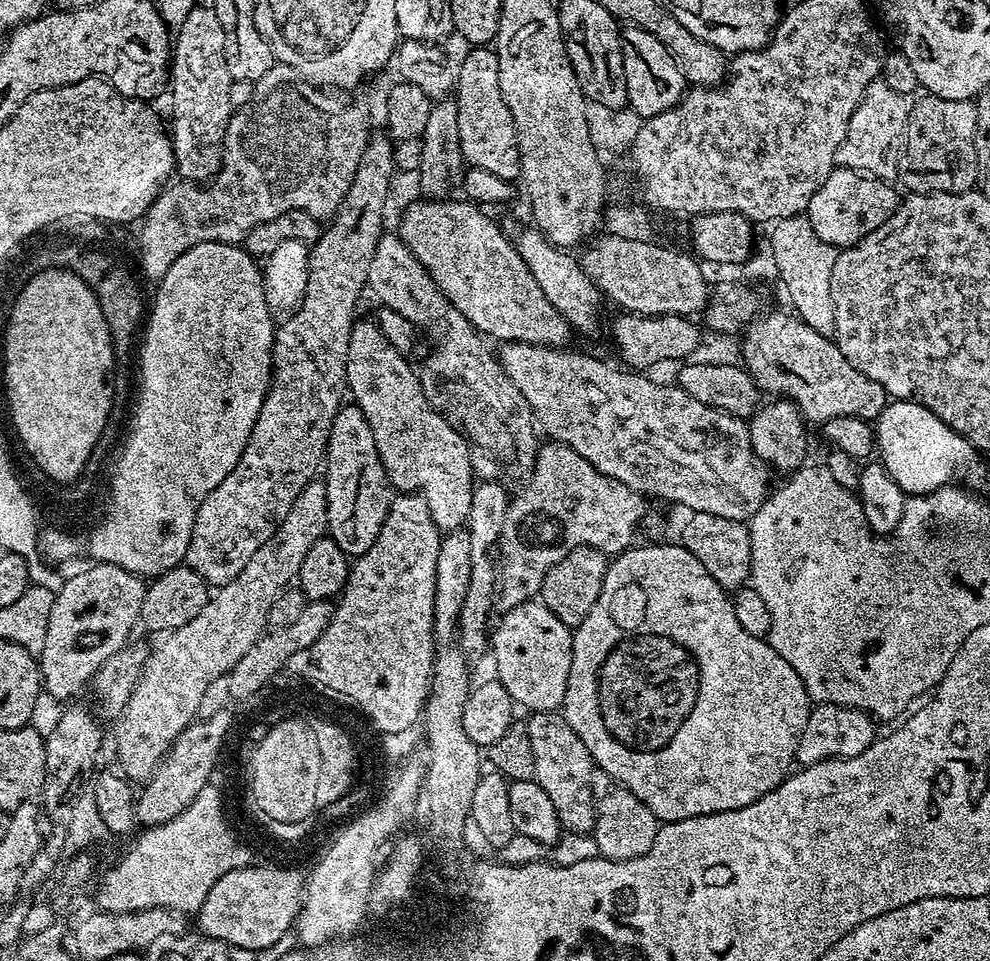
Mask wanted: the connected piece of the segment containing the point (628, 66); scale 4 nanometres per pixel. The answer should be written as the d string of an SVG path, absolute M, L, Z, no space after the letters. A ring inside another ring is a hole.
M629 24L621 27L622 66L626 70L626 94L628 108L636 111L640 118L657 116L670 110L683 98L686 91L686 81L682 70L678 70L674 58L670 58L670 50L658 42L654 34Z

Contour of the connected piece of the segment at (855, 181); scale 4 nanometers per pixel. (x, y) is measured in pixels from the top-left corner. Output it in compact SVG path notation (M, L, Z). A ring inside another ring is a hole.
M837 166L832 169L826 182L818 186L818 194L810 198L806 215L823 242L832 244L837 250L843 250L866 238L866 234L878 230L882 222L886 222L894 215L898 195L896 196L892 187L891 183L873 180L863 172Z

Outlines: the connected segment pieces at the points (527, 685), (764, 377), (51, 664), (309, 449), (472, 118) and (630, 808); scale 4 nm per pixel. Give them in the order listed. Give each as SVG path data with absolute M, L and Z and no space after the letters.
M543 602L519 604L499 618L501 620L497 624L495 621L490 632L490 653L492 652L492 660L496 663L495 679L500 680L502 686L506 686L512 701L519 707L521 704L522 707L528 708L529 713L557 711L564 703L566 686L570 678L573 629L567 628Z
M770 312L753 320L743 333L745 336L742 364L760 387L761 393L772 398L783 398L794 402L805 421L813 425L816 423L816 426L823 426L830 418L842 418L843 416L853 416L875 422L882 414L882 410L890 403L886 389L878 386L878 382L866 378L862 370L854 370L854 366L850 366L850 362L842 358L842 350L838 350L833 337L818 334L816 330L795 315L787 316L784 312Z
M113 564L91 565L93 568L84 568L72 577L61 583L60 589L55 592L54 606L50 610L50 626L46 626L46 646L38 653L40 662L40 679L45 693L48 692L56 700L71 701L84 688L88 679L99 673L100 667L116 652L129 643L128 635L132 627L137 627L142 602L144 601L145 581L139 576L130 574Z
M376 134L369 135L366 142L366 150L362 150L362 159L358 161L358 170L354 170L354 182L350 182L350 190L346 190L346 198L342 198L338 210L327 221L326 227L321 231L319 238L310 246L306 294L298 307L294 309L291 316L279 321L275 325L272 337L272 381L268 383L268 393L262 402L262 408L258 410L258 418L254 422L254 430L246 442L246 450L242 450L242 454L238 458L234 470L230 470L230 474L226 474L226 478L222 478L222 482L218 482L218 486L214 486L214 490L210 490L210 494L206 494L206 498L198 506L196 517L194 518L194 530L190 534L190 546L184 555L184 564L186 567L192 570L194 574L201 576L210 586L229 584L234 578L238 578L238 574L242 574L242 570L246 570L246 562L250 562L250 558L254 558L254 554L261 546L266 546L266 542L270 542L270 538L274 534L274 530L278 530L282 518L286 518L286 514L290 514L290 506L294 506L294 498L298 498L298 494L302 494L302 490L308 484L313 483L321 471L324 463L324 452L328 449L330 426L334 426L334 414L338 414L340 405L345 403L346 400L346 389L348 387L346 354L350 346L352 326L358 316L358 313L356 313L356 303L360 300L360 291L362 293L365 291L368 282L367 270L370 267L370 260L374 256L375 247L379 242L380 236L383 236L386 232L386 227L384 227L384 211L388 208L388 191L392 188L392 175L397 175L398 172L396 163L394 162L395 153L394 141L391 136L387 134L381 134L381 136L376 136Z
M472 46L467 51L464 61L458 64L454 89L458 106L458 142L464 163L490 174L498 174L498 178L503 180L515 181L520 174L518 138L514 118L510 118L510 110L498 87L498 58L488 46Z
M596 770L592 773L592 797L596 807L596 821L590 835L597 842L599 855L606 860L638 858L654 846L658 821L654 813L613 776Z

